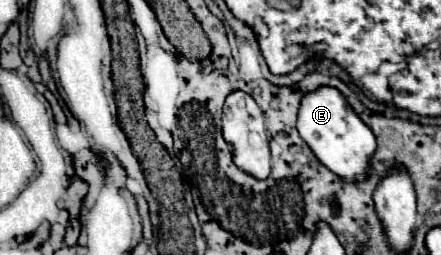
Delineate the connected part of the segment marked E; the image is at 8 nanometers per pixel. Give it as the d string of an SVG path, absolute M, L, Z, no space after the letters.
M319 86L315 92L307 92L299 106L297 120L299 136L309 144L313 154L325 164L329 170L345 176L345 180L363 180L369 170L369 160L377 148L375 136L371 128L355 114L355 110L347 104L343 94L331 86Z

